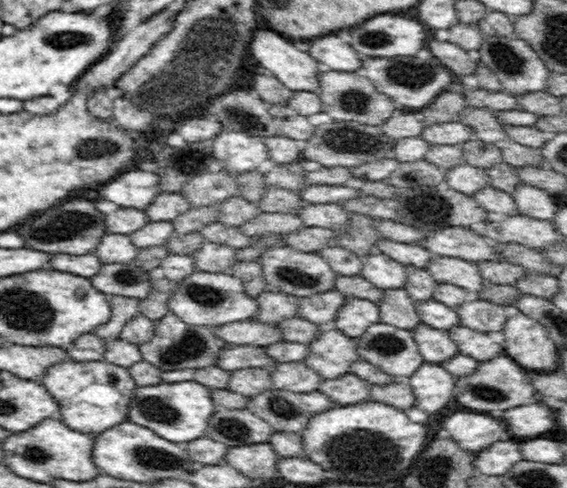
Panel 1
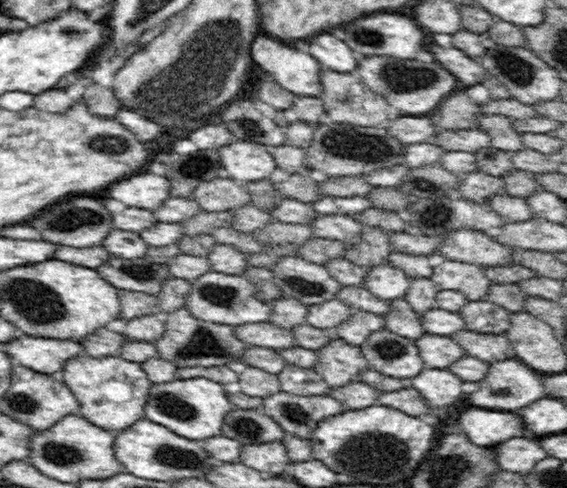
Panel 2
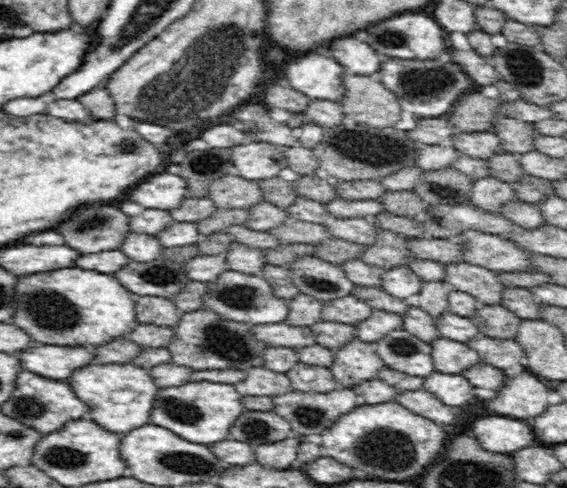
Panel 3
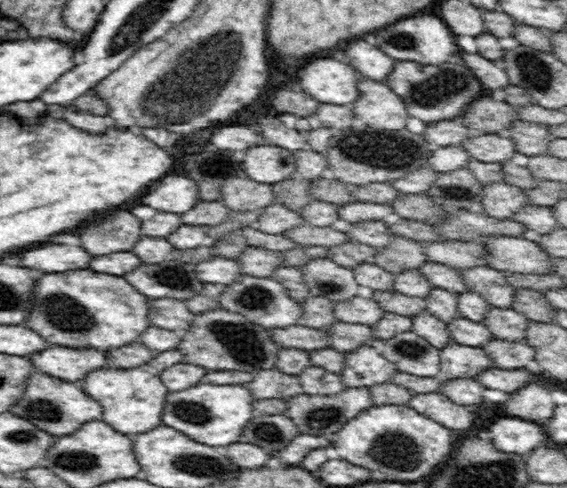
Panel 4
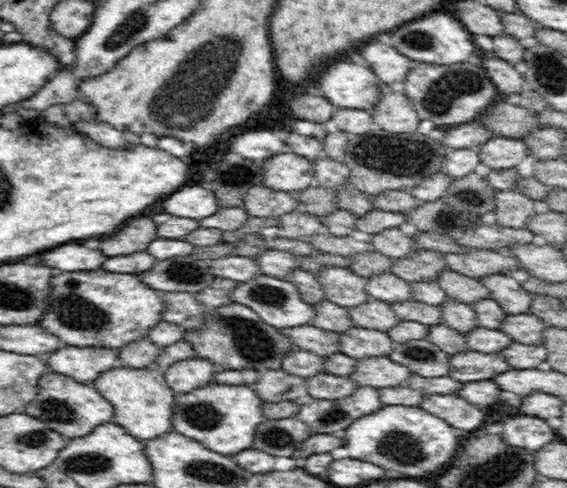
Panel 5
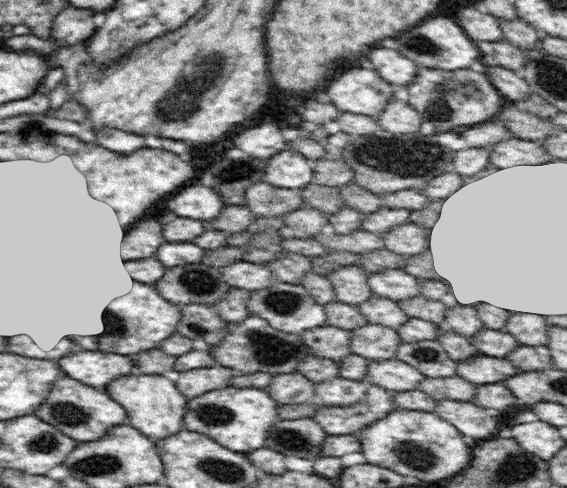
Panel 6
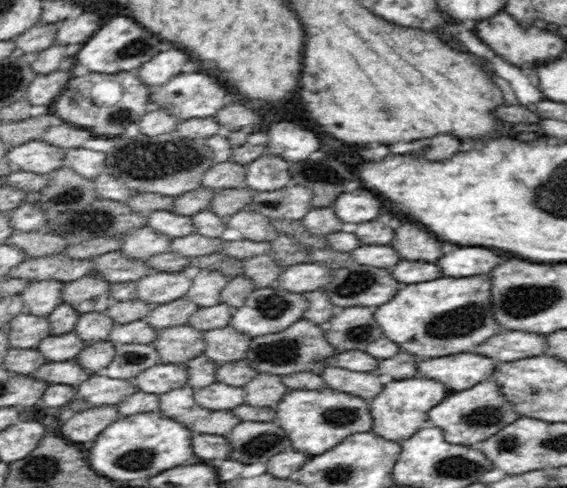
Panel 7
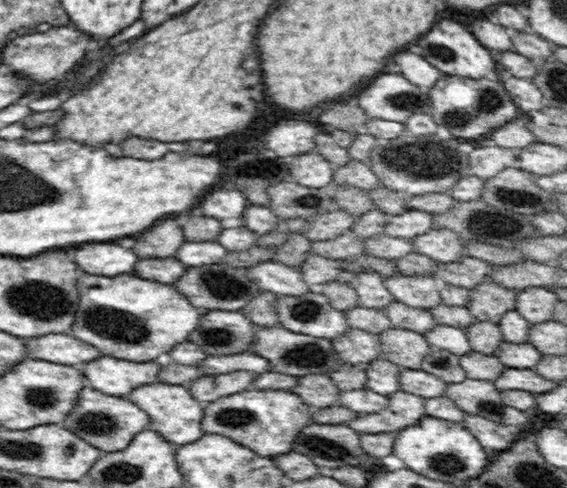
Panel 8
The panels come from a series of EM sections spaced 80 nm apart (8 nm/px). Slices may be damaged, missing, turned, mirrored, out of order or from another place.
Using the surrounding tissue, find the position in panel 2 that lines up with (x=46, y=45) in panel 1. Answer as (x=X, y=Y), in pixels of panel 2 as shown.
(x=55, y=37)

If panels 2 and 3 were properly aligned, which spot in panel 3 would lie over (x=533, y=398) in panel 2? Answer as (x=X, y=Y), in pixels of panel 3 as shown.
(x=533, y=405)

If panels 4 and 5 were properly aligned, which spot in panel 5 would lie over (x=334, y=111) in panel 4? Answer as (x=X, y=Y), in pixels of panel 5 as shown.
(x=340, y=112)

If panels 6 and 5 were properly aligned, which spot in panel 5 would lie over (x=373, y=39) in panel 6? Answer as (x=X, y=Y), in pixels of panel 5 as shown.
(x=378, y=36)

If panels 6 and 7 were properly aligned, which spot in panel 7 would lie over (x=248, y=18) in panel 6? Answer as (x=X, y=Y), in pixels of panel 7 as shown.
(x=318, y=18)

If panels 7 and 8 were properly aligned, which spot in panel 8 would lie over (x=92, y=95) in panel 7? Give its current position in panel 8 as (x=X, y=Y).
(x=471, y=95)

